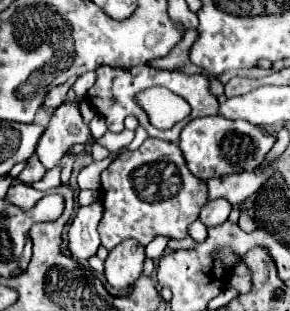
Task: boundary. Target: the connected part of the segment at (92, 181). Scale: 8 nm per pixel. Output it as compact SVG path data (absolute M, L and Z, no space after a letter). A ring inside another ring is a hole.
M117 152L117 154L111 154L111 156L108 156L101 161L94 161L83 168L77 177L79 188L81 190L99 190L101 188L101 173L109 166L109 164L111 164L111 162L113 162L113 160L115 160L115 158L117 158L117 156L119 156L119 152Z

